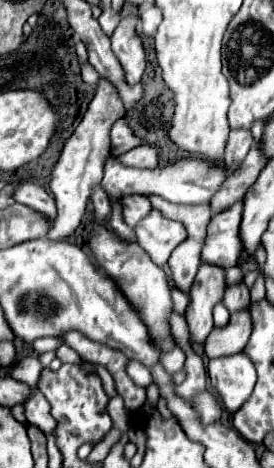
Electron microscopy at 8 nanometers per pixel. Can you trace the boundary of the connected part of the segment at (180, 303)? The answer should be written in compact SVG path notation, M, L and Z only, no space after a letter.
M171 288L171 298L173 298L173 310L179 314L185 314L185 308L189 304L187 294L183 294L179 288Z

